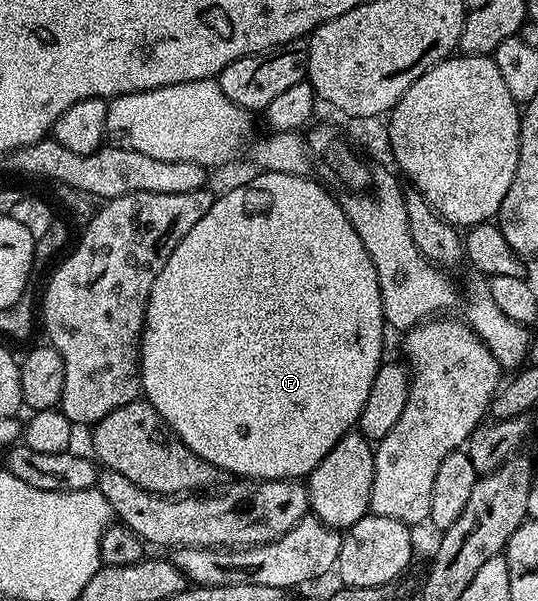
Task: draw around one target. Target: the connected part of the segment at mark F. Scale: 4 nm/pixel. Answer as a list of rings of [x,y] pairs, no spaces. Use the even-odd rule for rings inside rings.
[[[262,172],[259,178],[246,182],[243,186],[234,186],[227,194],[219,193],[212,208],[196,220],[192,232],[176,244],[176,252],[168,256],[168,264],[160,268],[156,284],[146,305],[146,319],[142,325],[142,344],[140,347],[140,373],[142,376],[142,394],[156,412],[176,432],[176,436],[196,456],[208,464],[217,466],[219,471],[238,474],[242,480],[261,480],[280,482],[283,480],[305,479],[332,448],[346,434],[357,427],[360,412],[364,412],[364,403],[368,392],[372,392],[372,380],[376,372],[384,365],[382,345],[386,342],[388,327],[382,297],[380,280],[376,276],[376,264],[364,248],[364,240],[352,228],[348,216],[342,210],[342,203],[333,198],[318,182],[313,182],[306,174],[281,174],[280,172]]]

